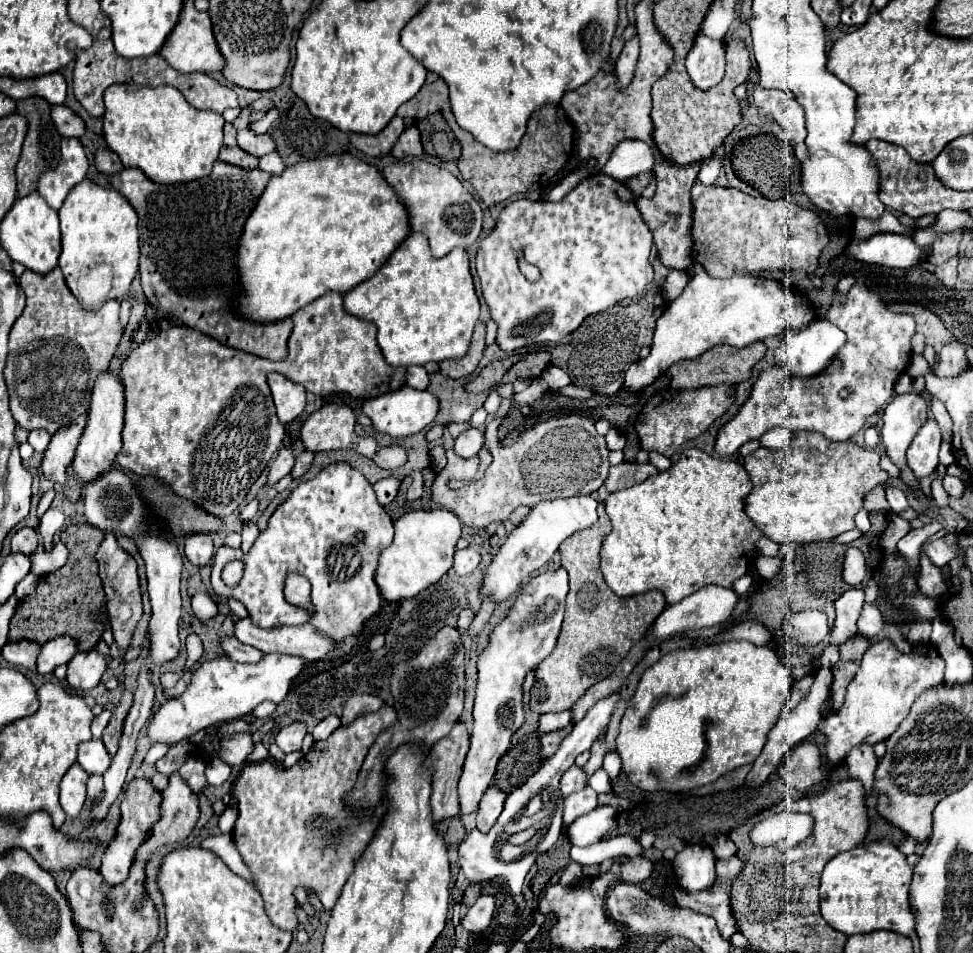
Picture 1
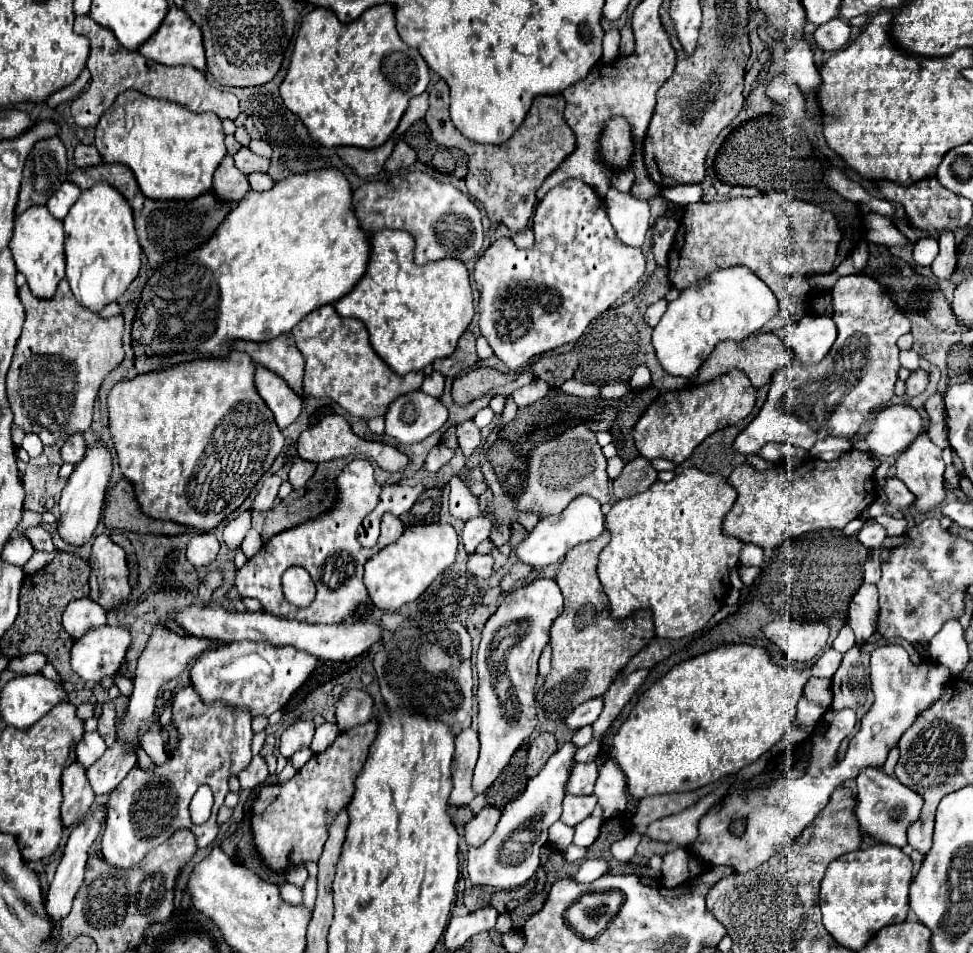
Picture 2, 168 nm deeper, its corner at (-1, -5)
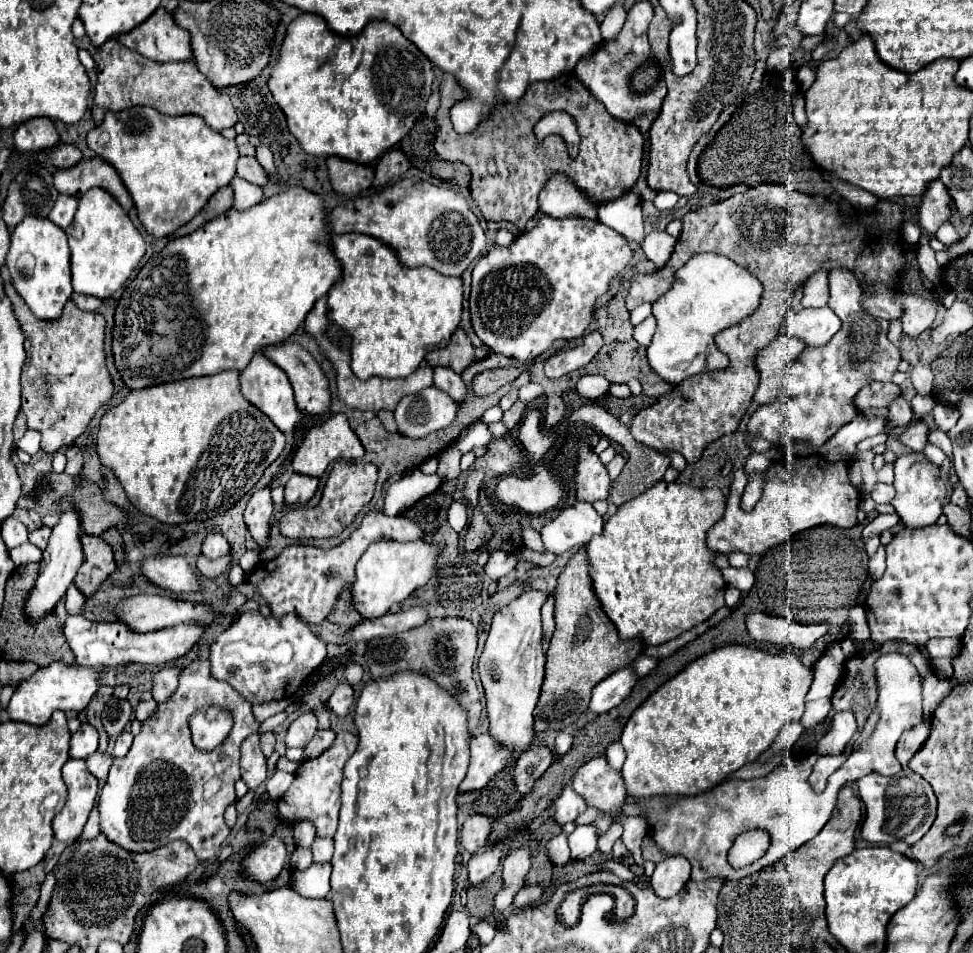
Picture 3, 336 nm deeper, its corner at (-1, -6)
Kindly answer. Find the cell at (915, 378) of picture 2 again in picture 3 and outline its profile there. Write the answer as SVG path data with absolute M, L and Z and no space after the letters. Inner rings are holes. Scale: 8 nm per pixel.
M903 396L895 398L893 404L889 406L889 416L887 416L889 424L897 424L897 428L903 428L903 426L909 426L911 420L913 420L913 412L907 404L907 400Z

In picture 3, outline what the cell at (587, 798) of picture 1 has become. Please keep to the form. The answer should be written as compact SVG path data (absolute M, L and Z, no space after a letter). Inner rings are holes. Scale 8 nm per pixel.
M567 786L555 800L555 822L557 824L567 824L573 822L581 812L585 812L587 804L581 796L577 796L577 792L573 792L571 786Z

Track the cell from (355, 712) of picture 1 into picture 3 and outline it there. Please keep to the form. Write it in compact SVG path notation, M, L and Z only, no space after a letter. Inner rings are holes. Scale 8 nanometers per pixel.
M339 682L335 692L329 698L329 708L337 714L337 716L347 716L351 706L353 706L355 698L353 698L353 688L347 682Z

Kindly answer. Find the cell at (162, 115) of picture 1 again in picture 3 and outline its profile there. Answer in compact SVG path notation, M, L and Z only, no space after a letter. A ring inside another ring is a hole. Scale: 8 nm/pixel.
M145 106L137 108L137 112L135 108L129 112L109 112L99 128L89 130L87 146L119 172L133 198L143 228L155 238L165 238L187 224L219 188L227 186L235 176L235 164L239 158L235 140L227 140L219 132L211 130L201 116L185 114L173 118Z

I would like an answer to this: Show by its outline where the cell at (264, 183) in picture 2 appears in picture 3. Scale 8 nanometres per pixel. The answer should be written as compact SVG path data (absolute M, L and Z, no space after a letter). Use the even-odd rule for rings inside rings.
M233 178L231 188L233 188L233 208L235 210L249 210L251 206L263 200L263 188L249 184L241 178Z

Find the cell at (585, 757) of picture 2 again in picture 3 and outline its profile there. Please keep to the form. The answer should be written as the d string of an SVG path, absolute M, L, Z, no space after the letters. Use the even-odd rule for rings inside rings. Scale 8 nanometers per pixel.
M639 656L637 660L635 660L635 672L637 672L637 676L645 676L645 674L649 674L655 666L657 666L657 658L649 658L649 656Z

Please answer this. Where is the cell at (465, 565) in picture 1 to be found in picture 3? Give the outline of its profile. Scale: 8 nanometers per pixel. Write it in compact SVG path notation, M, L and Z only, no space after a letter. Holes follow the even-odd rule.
M493 552L491 556L489 556L489 562L487 562L487 566L485 566L485 572L487 572L487 576L489 578L493 578L493 580L497 580L497 578L503 578L503 576L507 576L509 572L513 572L515 570L515 566L517 566L517 556L515 554L509 554L509 552Z

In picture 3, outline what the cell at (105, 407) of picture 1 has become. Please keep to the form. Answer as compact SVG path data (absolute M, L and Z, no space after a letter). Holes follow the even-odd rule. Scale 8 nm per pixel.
M71 508L71 510L61 514L59 524L53 526L53 532L49 536L49 544L43 550L43 560L39 564L41 570L39 570L37 582L31 588L31 592L29 592L27 600L25 600L25 606L23 606L23 612L29 616L29 622L37 622L45 614L53 612L55 606L65 596L65 590L73 584L73 578L75 578L75 574L77 574L77 570L79 570L81 562L83 562L83 548L81 548L79 536L81 536L81 522L79 522L77 510Z

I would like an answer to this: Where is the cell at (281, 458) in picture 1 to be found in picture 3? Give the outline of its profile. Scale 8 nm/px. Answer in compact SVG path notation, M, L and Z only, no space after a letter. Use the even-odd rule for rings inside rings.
M271 488L257 490L245 508L245 524L255 542L259 544L259 550L265 550L269 546L269 524L271 524Z

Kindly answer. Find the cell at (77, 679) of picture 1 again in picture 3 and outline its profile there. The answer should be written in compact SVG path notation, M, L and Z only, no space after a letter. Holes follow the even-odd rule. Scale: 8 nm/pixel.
M67 616L63 622L63 634L83 666L121 666L121 664L167 664L181 658L199 644L207 628L197 628L197 624L177 624L177 628L163 628L149 634L137 634L119 622L91 622L83 616Z

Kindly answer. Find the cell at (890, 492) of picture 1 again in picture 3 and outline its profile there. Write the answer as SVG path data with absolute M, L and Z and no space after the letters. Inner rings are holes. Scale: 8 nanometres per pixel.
M877 484L871 492L871 498L875 502L891 502L895 496L895 488L891 484Z

